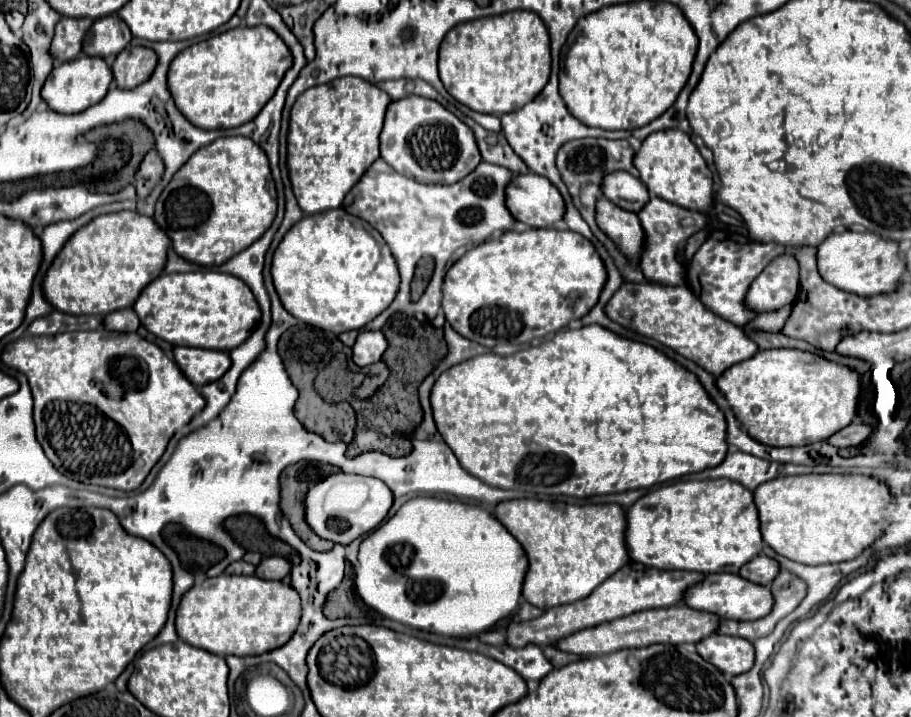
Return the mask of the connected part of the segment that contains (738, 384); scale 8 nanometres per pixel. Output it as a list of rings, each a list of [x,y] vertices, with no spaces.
[[[797,348],[759,350],[757,356],[723,372],[717,386],[749,436],[769,446],[805,446],[827,440],[854,421],[861,398],[857,370]]]

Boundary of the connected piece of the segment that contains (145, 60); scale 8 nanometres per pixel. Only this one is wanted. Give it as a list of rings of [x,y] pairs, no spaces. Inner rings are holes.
[[[131,46],[123,50],[113,64],[113,78],[119,88],[137,88],[151,78],[157,68],[157,54],[145,46]]]

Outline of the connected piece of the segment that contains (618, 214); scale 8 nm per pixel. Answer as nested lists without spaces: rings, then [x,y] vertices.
[[[603,198],[599,208],[599,226],[627,252],[627,256],[635,258],[641,254],[643,248],[643,228],[639,224],[637,214],[627,212],[619,206],[615,206],[611,200]]]

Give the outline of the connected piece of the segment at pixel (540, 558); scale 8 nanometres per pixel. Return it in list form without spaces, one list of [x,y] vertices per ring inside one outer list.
[[[513,499],[495,508],[495,518],[507,526],[525,548],[529,570],[523,582],[523,598],[543,610],[589,596],[599,584],[629,562],[629,550],[625,544],[627,516],[619,504]]]

